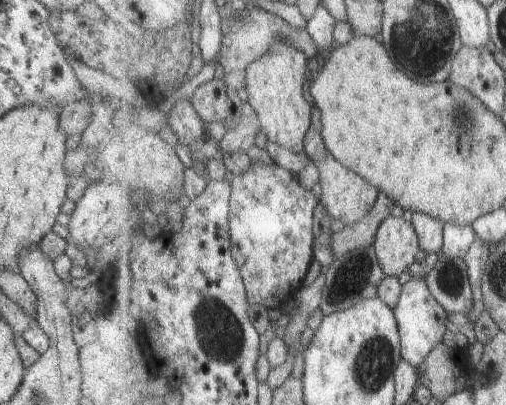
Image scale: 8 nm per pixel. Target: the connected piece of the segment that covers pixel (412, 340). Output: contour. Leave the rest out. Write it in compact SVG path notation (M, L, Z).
M418 270L418 274L404 286L402 300L396 307L404 345L404 359L417 367L423 365L427 357L445 339L451 317L451 312L434 297L427 278L421 278L421 275L425 274Z

